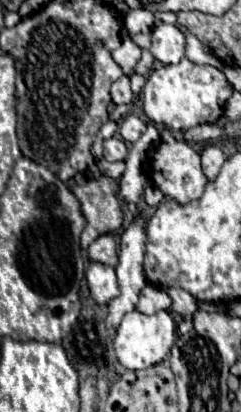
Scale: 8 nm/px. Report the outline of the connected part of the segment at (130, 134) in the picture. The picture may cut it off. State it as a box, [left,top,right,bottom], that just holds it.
[119,114,145,142]

